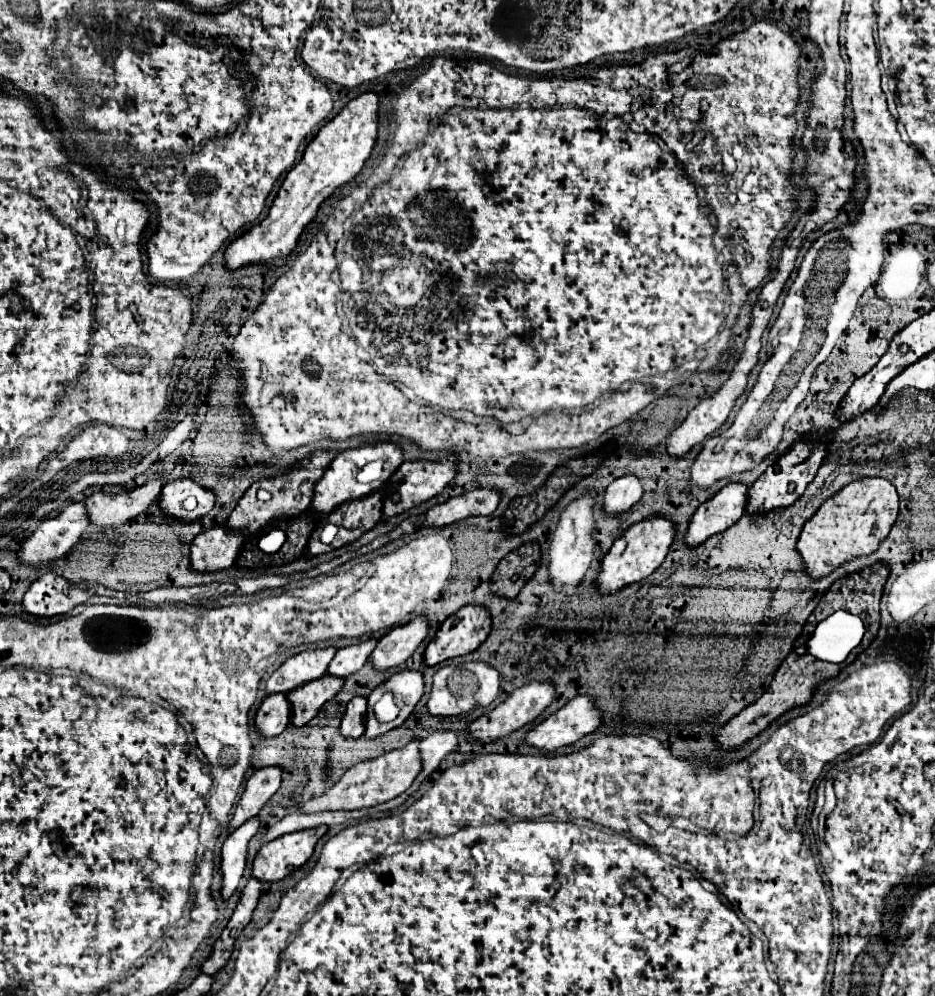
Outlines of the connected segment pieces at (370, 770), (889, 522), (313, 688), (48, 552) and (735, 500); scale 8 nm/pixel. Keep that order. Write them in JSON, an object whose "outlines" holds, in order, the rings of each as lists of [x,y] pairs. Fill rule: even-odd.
{"outlines":[[[[415,737],[401,749],[393,749],[381,757],[367,759],[367,761],[353,765],[351,769],[347,769],[347,773],[329,791],[325,791],[321,797],[307,801],[301,811],[303,813],[317,813],[317,811],[325,811],[325,809],[331,809],[331,811],[363,809],[363,807],[373,807],[373,805],[385,803],[397,795],[401,795],[403,791],[407,791],[411,787],[411,783],[415,781],[415,777],[423,769],[419,743],[421,743],[421,739]]],[[[865,477],[845,485],[817,509],[801,531],[797,551],[805,561],[807,573],[811,577],[821,577],[853,557],[873,553],[879,547],[879,541],[889,535],[889,529],[897,519],[897,507],[897,489],[883,477]]],[[[329,673],[321,681],[311,681],[309,685],[301,685],[301,689],[293,689],[293,693],[287,693],[291,701],[291,723],[293,725],[305,725],[309,723],[317,711],[333,699],[345,681],[341,677],[329,677]]],[[[69,503],[59,515],[39,523],[35,533],[23,543],[19,559],[23,563],[37,563],[47,559],[63,557],[89,527],[89,513],[85,513],[85,503]]],[[[729,483],[703,505],[699,505],[695,515],[691,517],[685,541],[689,545],[699,545],[711,535],[731,527],[745,513],[747,491],[749,485],[745,483]]]]}

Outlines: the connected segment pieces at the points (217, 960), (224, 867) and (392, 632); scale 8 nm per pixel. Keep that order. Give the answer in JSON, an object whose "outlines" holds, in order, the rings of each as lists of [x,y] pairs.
{"outlines":[[[[215,947],[215,951],[213,951],[213,955],[201,965],[201,971],[203,973],[207,973],[207,975],[215,975],[215,973],[219,973],[223,967],[225,967],[225,963],[229,961],[229,949],[219,949],[219,953],[217,953],[217,947]]],[[[251,817],[247,823],[239,825],[237,831],[233,831],[227,841],[223,843],[221,849],[221,871],[223,871],[223,899],[229,899],[233,895],[233,891],[239,885],[239,879],[243,877],[243,869],[245,869],[245,859],[247,859],[247,843],[251,841],[251,837],[259,831],[259,817]]],[[[417,615],[409,623],[389,629],[379,639],[375,651],[371,653],[373,667],[379,671],[385,671],[385,669],[401,665],[421,645],[429,629],[431,629],[429,615]]]]}

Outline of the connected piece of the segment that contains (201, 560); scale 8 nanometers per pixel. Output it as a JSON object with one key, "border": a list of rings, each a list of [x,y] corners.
{"border":[[[225,525],[205,529],[191,543],[191,567],[195,571],[221,571],[231,567],[243,541],[243,533]]]}

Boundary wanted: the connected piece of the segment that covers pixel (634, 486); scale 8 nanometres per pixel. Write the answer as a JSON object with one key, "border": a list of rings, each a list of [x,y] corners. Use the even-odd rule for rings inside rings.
{"border":[[[623,475],[615,479],[605,489],[605,505],[603,509],[611,515],[627,511],[633,503],[637,503],[643,495],[643,485],[637,475]]]}

